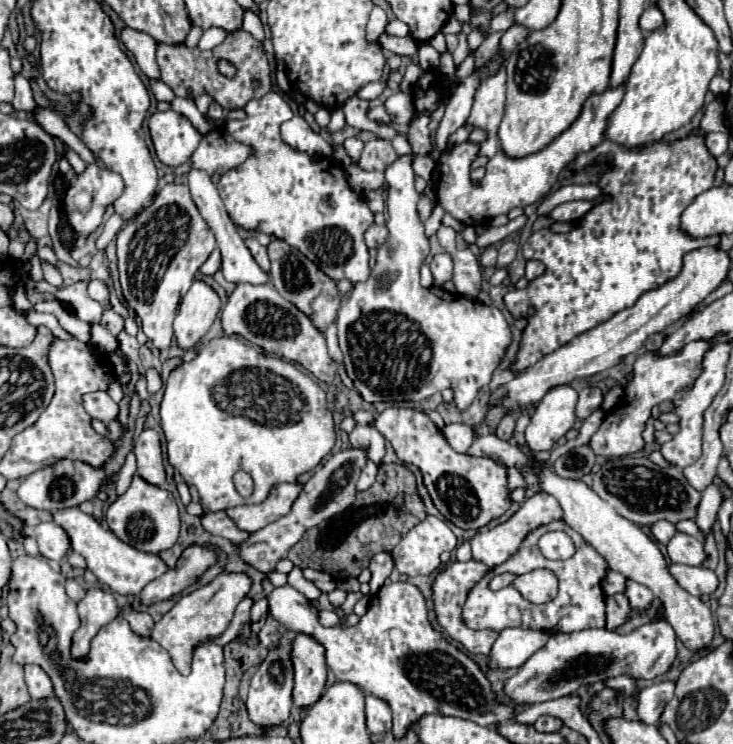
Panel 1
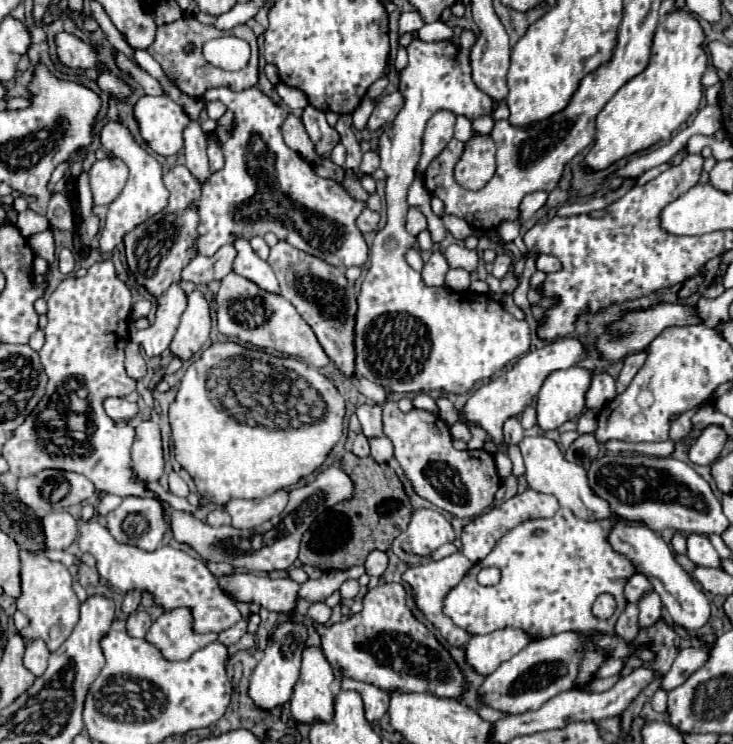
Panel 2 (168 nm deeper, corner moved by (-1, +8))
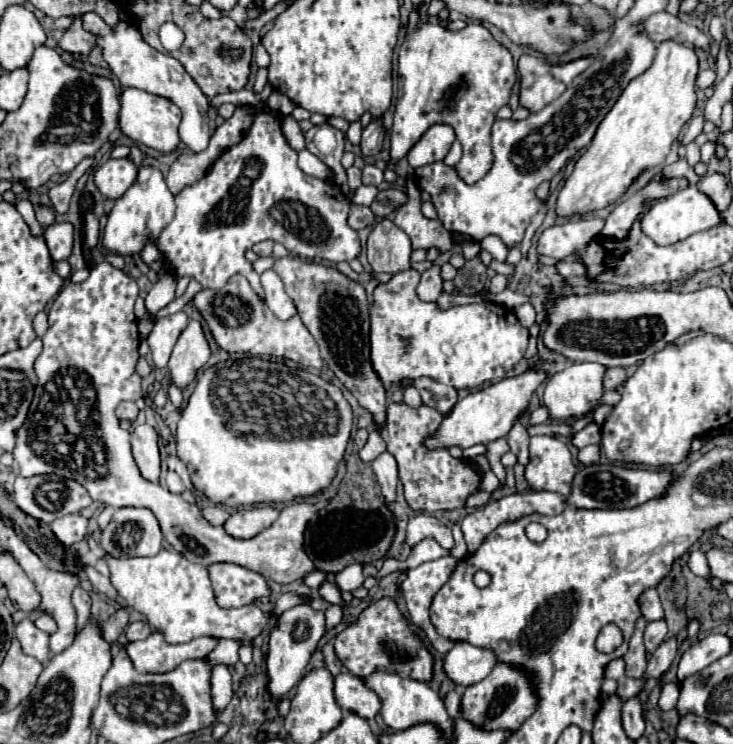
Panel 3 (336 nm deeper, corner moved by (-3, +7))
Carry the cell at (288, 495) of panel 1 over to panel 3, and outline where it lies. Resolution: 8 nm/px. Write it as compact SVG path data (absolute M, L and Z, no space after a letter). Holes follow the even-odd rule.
M259 505L259 507L247 507L233 513L227 523L223 525L225 531L237 539L249 539L267 529L275 519L279 517L279 511L271 505Z

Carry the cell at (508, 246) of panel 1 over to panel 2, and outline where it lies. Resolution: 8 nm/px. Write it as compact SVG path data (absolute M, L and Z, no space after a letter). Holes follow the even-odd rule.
M501 254L495 258L495 264L493 264L493 276L495 278L503 278L507 272L509 272L509 266L511 266L511 258L507 254Z

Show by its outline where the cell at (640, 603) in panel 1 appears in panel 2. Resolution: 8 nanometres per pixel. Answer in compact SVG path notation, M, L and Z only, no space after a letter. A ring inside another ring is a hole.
M649 592L647 596L643 596L643 600L639 600L639 624L643 628L653 626L657 620L661 620L661 600L657 592Z

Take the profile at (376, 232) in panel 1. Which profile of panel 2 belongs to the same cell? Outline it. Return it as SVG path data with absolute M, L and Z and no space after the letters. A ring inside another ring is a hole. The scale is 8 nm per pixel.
M365 208L365 210L359 214L359 218L357 218L357 228L359 228L361 232L371 232L371 230L377 228L377 224L379 224L379 214L373 212L373 210L369 210L369 208Z

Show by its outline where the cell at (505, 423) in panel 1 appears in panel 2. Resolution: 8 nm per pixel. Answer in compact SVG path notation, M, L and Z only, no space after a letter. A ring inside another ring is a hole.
M511 418L511 420L507 420L507 424L505 424L505 428L503 428L505 432L505 440L509 442L509 444L519 444L521 442L521 438L523 438L523 428L521 428L521 424L519 424L519 420L517 418Z

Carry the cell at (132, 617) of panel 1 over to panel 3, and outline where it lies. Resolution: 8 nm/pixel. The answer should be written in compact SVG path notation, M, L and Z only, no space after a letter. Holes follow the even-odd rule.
M135 621L135 623L131 623L131 625L127 627L127 631L125 631L129 643L149 637L149 633L151 633L151 627L149 627L145 621Z

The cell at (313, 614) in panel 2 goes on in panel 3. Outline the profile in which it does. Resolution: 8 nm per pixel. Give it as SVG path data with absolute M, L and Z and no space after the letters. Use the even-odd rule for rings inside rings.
M297 605L285 611L283 615L279 615L279 621L271 631L269 653L265 657L267 675L269 675L267 689L275 701L287 695L289 689L293 689L301 681L301 677L305 675L307 663L311 659L311 653L317 649L317 643L323 637L323 633L325 633L325 615L323 611L313 609L311 605Z

